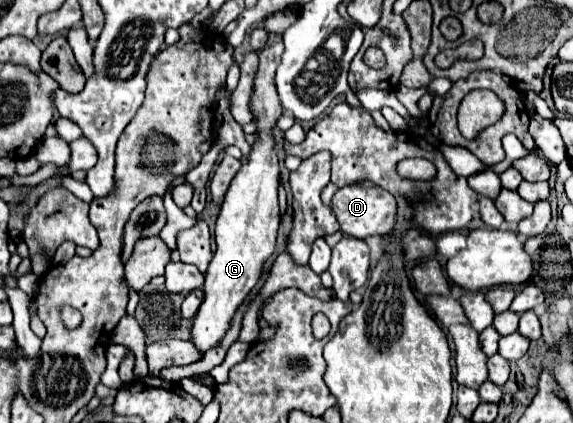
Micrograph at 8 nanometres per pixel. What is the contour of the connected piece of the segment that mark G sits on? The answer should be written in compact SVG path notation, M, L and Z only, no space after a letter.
M272 41L264 49L258 51L260 63L258 63L258 71L256 71L256 77L254 77L254 89L258 93L264 93L264 95L254 95L254 91L252 91L252 99L250 99L250 111L252 111L252 117L256 121L256 143L252 145L250 155L242 163L242 169L232 179L232 183L228 187L228 193L226 193L226 197L222 201L220 215L218 215L216 233L214 233L218 249L214 253L214 259L212 259L210 267L208 267L206 281L204 281L204 303L200 305L200 309L196 313L194 327L192 327L192 343L200 351L208 351L208 349L212 349L212 347L218 345L218 341L224 337L226 329L230 327L230 319L234 317L238 305L248 297L250 289L258 283L264 261L274 253L276 231L278 231L278 225L280 225L280 207L278 207L280 165L278 165L278 153L276 153L276 139L274 139L272 131L276 127L276 121L282 117L282 103L280 103L278 95L270 95L270 93L276 91L274 73L276 73L276 67L280 65L280 53L282 51L284 51L282 41Z

